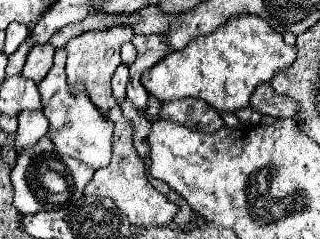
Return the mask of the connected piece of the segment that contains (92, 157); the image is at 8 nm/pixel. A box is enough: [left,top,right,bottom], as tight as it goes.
[39,48,113,170]

